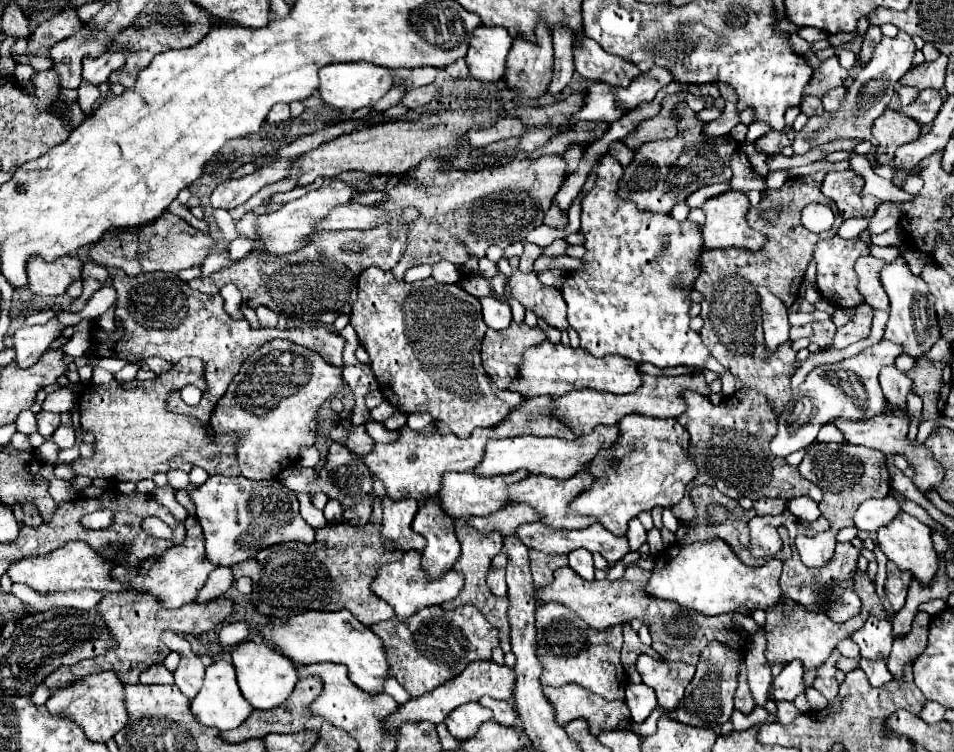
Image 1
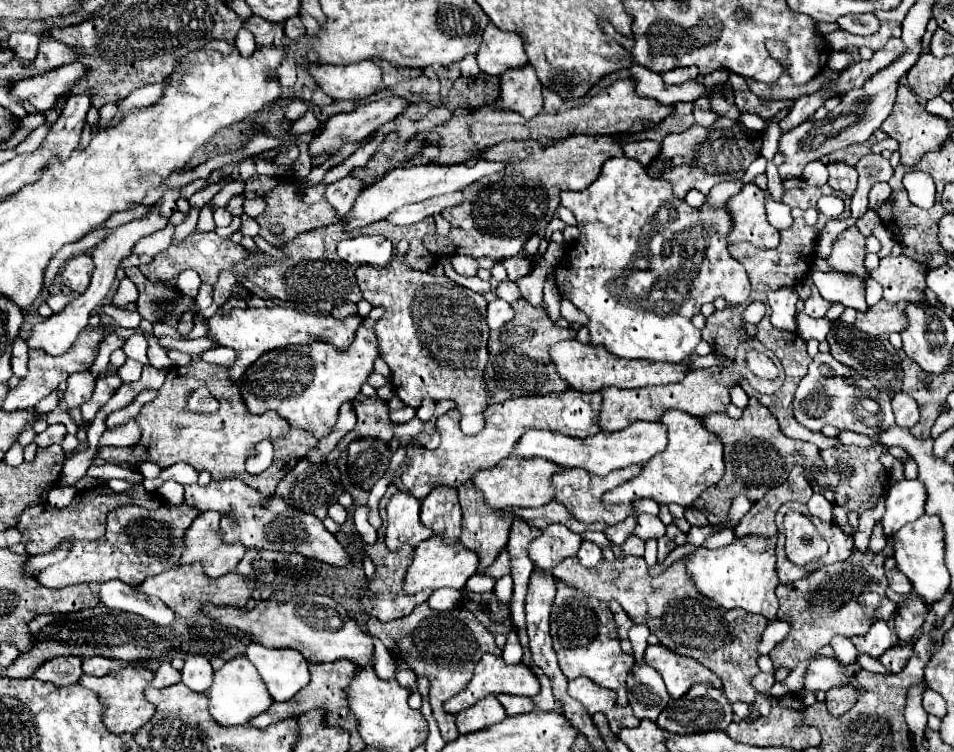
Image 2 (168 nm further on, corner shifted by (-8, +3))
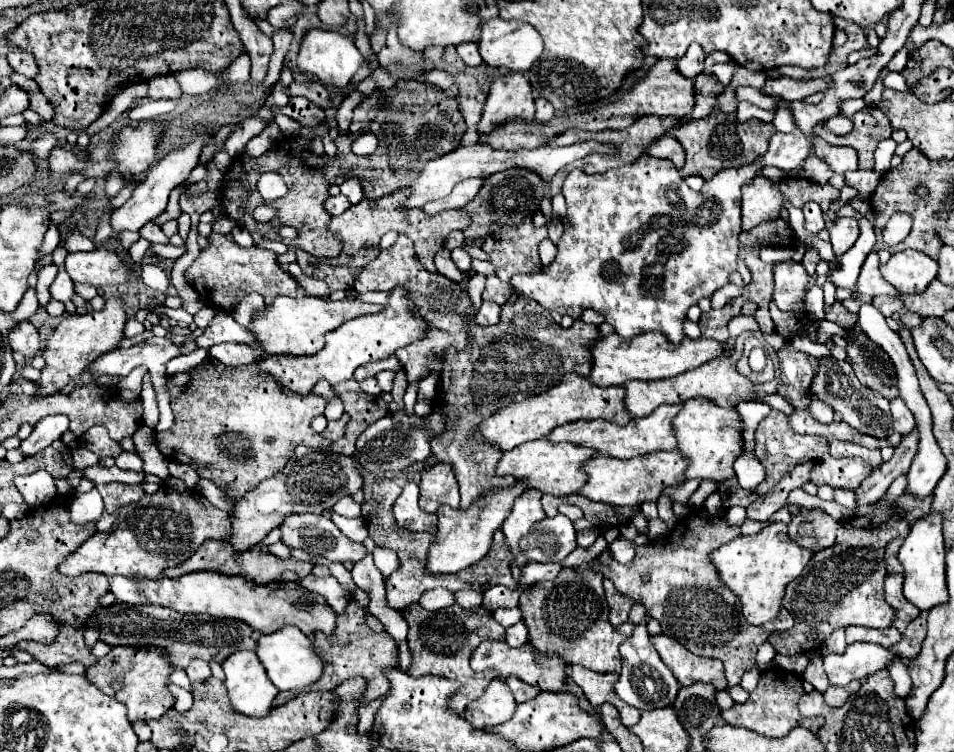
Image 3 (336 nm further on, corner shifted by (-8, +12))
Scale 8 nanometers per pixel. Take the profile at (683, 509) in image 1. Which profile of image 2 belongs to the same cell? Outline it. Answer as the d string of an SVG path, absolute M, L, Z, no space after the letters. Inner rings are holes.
M755 397L749 399L749 405L743 409L743 415L739 419L731 419L727 413L711 413L711 415L705 415L701 421L703 421L705 429L709 429L711 433L715 433L721 439L723 451L725 451L723 453L723 457L725 457L723 479L717 485L707 487L707 491L697 499L697 507L705 513L709 523L723 523L725 515L729 513L731 499L739 493L745 493L751 501L759 501L773 485L785 483L787 475L791 473L791 469L797 463L805 467L807 478L814 491L823 493L825 498L833 503L833 491L819 487L811 475L811 465L821 463L817 445L785 437L777 425L777 419Z

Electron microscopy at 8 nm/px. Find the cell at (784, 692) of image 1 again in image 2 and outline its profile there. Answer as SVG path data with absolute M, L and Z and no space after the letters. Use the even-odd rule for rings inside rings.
M811 657L809 659L809 667L805 671L805 681L803 681L803 689L805 691L827 691L835 685L843 685L849 683L849 679L859 671L859 667L853 663L847 667L847 671L843 673L841 667L837 665L835 659L827 659L827 657Z

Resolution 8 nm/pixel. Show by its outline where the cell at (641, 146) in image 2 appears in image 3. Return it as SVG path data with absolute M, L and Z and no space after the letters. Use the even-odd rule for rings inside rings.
M663 136L657 142L653 142L647 148L647 154L659 156L659 158L669 158L677 168L683 168L683 164L685 164L683 146L675 138L671 138L671 136Z

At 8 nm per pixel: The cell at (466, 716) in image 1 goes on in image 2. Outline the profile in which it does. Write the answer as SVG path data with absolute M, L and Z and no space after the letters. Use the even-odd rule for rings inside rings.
M487 695L479 703L463 709L457 713L457 729L459 733L473 733L481 731L493 723L499 723L507 717L503 705L495 699L495 695Z

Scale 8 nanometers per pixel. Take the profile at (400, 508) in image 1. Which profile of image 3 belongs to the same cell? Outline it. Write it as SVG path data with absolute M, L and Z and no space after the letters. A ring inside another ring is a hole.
M413 482L405 484L401 496L397 498L397 502L393 506L397 524L401 528L407 528L407 530L413 530L413 532L435 534L437 514L427 514L417 506L417 492L419 492L417 484L413 484Z

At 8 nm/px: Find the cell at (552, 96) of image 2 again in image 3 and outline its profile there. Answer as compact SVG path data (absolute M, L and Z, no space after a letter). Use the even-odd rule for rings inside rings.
M539 98L535 104L537 104L535 120L537 120L537 122L549 122L549 120L553 118L553 114L555 114L553 106L551 106L551 104L547 104L547 102L545 102L545 98Z

